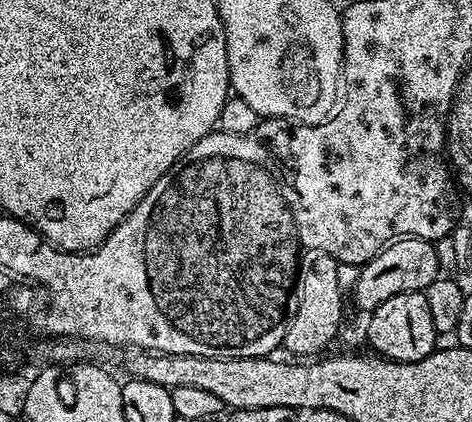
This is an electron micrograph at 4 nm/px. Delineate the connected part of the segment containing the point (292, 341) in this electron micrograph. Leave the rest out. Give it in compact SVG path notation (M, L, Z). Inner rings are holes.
M303 250L299 259L299 272L297 275L297 301L293 306L293 313L287 322L287 331L283 337L282 349L288 350L288 355L311 354L307 356L319 356L323 350L339 334L339 325L343 322L343 286L344 283L339 277L340 263L335 261L333 256L329 256L320 250Z

